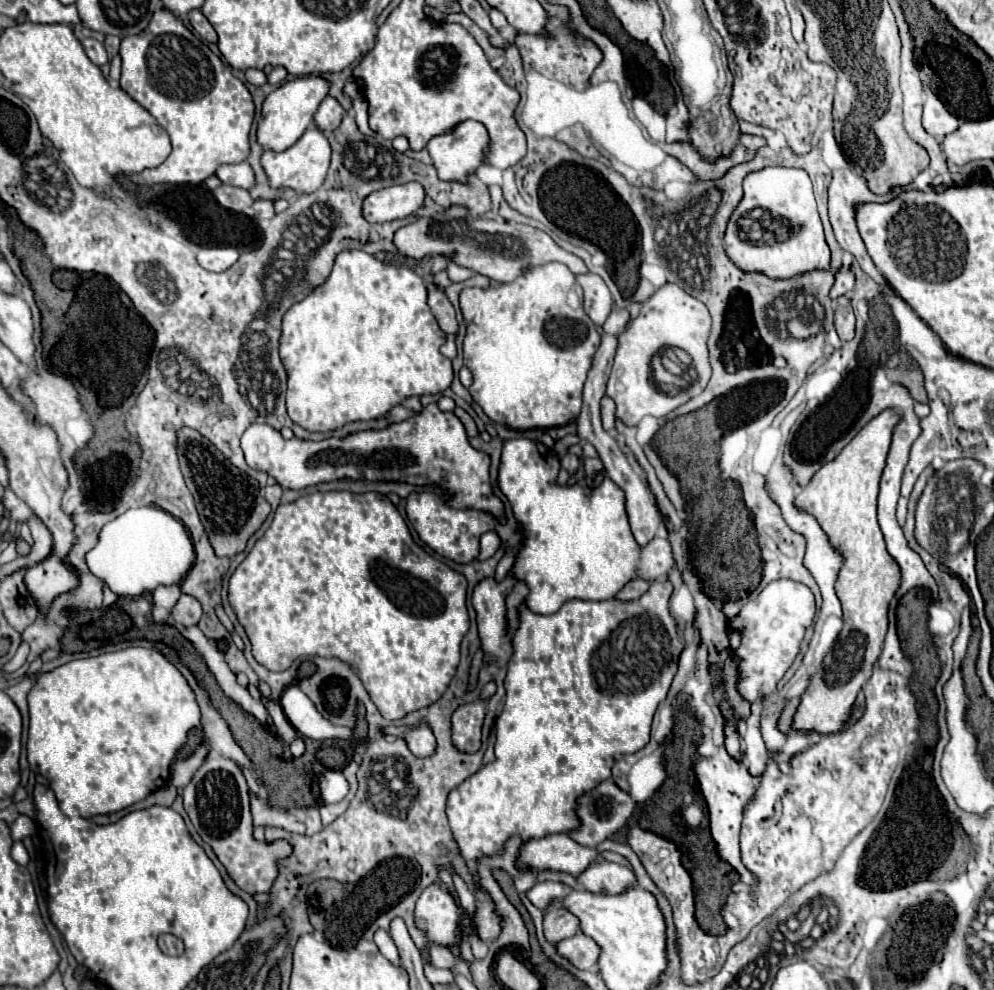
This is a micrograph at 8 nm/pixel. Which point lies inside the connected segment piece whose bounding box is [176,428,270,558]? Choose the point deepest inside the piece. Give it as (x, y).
(228, 500)

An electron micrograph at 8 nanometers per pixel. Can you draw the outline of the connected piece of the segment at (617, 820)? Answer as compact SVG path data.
M604 780L600 782L600 786L594 786L590 792L584 792L582 796L576 798L576 816L580 820L580 826L570 830L568 836L586 848L596 848L600 842L610 838L628 822L634 808L636 802L630 800L628 792L620 790L616 784L612 784L612 780Z

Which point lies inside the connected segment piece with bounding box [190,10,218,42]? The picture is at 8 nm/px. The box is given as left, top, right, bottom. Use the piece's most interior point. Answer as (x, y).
(197, 19)

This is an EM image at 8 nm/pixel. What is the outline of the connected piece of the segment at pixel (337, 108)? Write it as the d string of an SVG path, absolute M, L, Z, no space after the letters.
M326 96L326 98L322 100L322 104L318 106L318 112L314 114L314 124L316 124L316 128L320 128L324 134L328 134L328 132L332 132L334 128L338 128L338 124L342 122L342 116L344 116L342 106L340 106L334 98Z

